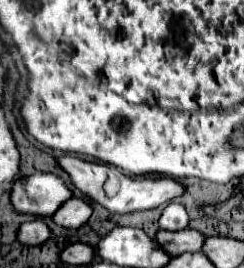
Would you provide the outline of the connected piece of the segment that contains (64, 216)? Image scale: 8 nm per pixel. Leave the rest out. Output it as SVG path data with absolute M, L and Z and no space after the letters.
M72 196L52 214L52 220L64 228L80 228L88 222L90 214L92 214L92 208L84 200Z

